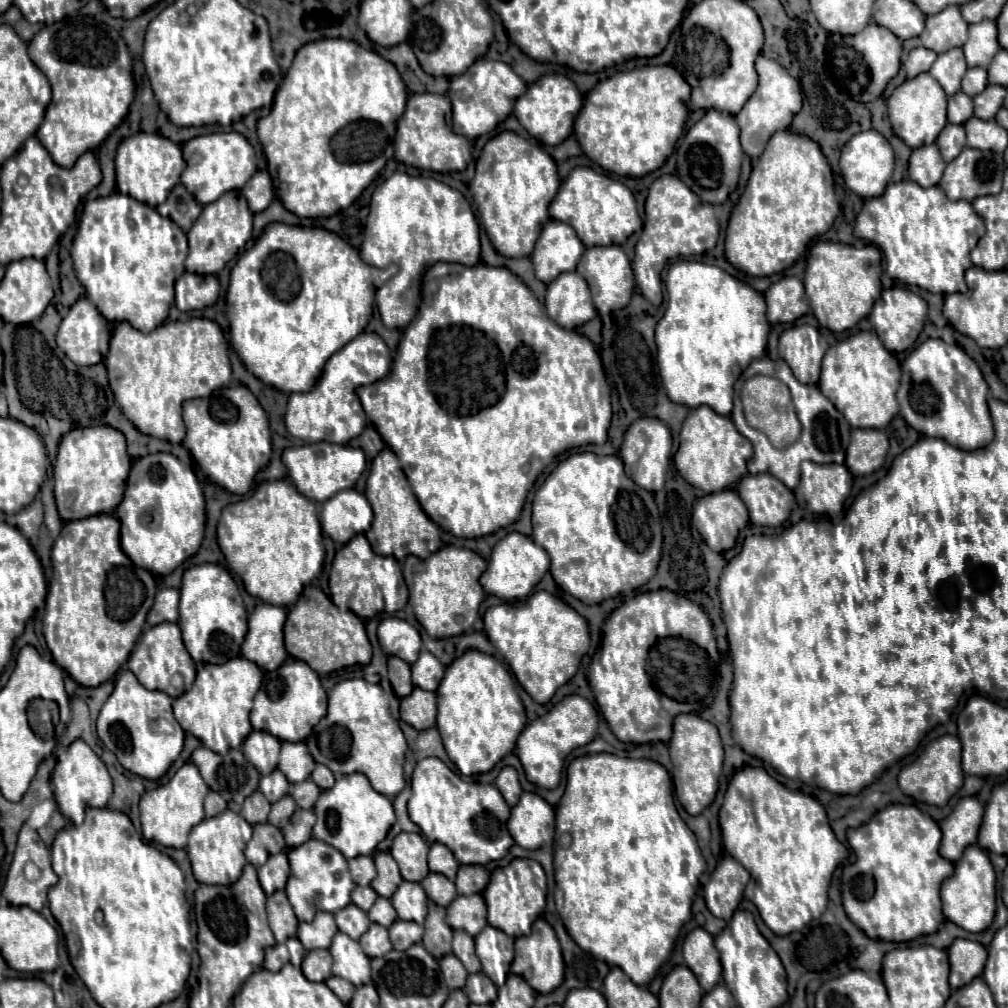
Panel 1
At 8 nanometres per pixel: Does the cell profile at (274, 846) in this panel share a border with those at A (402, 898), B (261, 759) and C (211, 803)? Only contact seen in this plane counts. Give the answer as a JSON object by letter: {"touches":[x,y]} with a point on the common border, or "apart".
{"A":"apart","B":"apart","C":"apart"}

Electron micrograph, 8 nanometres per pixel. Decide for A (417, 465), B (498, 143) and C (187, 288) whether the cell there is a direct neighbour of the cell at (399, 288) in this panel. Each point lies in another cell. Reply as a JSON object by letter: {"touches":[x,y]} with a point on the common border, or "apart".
{"A":{"touches":[421,280]},"B":{"touches":[475,213]},"C":"apart"}

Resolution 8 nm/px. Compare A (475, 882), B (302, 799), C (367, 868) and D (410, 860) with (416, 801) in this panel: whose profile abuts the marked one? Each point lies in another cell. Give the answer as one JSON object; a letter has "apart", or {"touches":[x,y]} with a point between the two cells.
{"A":{"touches":[472,864]},"B":"apart","C":"apart","D":{"touches":[425,838]}}

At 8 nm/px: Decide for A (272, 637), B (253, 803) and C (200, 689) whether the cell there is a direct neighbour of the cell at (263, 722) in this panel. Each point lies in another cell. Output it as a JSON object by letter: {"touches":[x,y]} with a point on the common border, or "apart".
{"A":{"touches":[278,667]},"B":"apart","C":{"touches":[252,701]}}

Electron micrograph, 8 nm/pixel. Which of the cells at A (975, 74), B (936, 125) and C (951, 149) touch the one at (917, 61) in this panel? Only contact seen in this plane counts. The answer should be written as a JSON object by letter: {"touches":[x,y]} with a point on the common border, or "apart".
{"A":"apart","B":{"touches":[918,73]},"C":"apart"}

